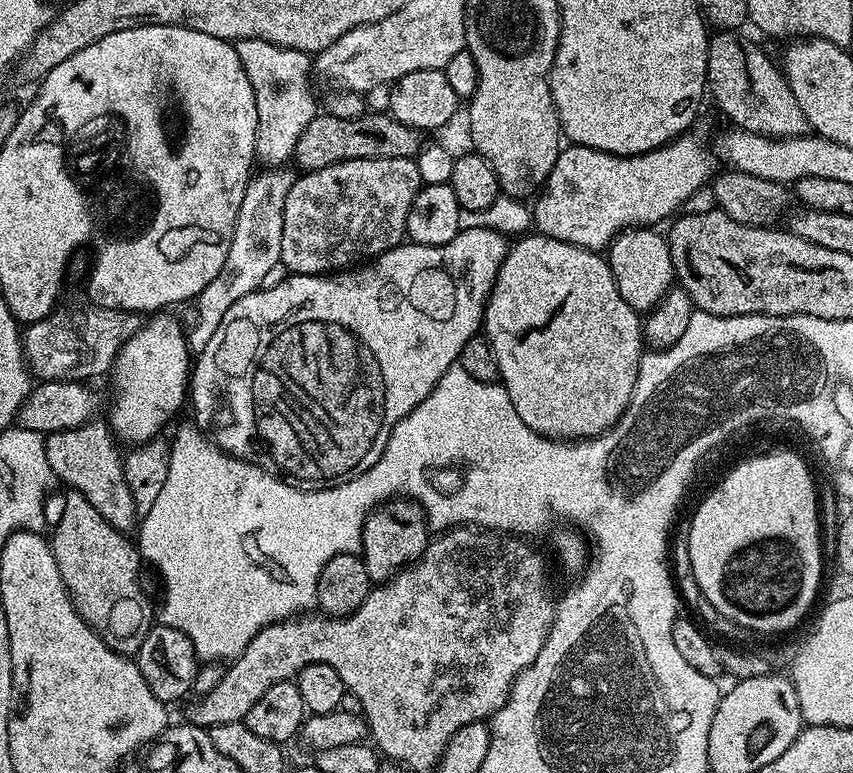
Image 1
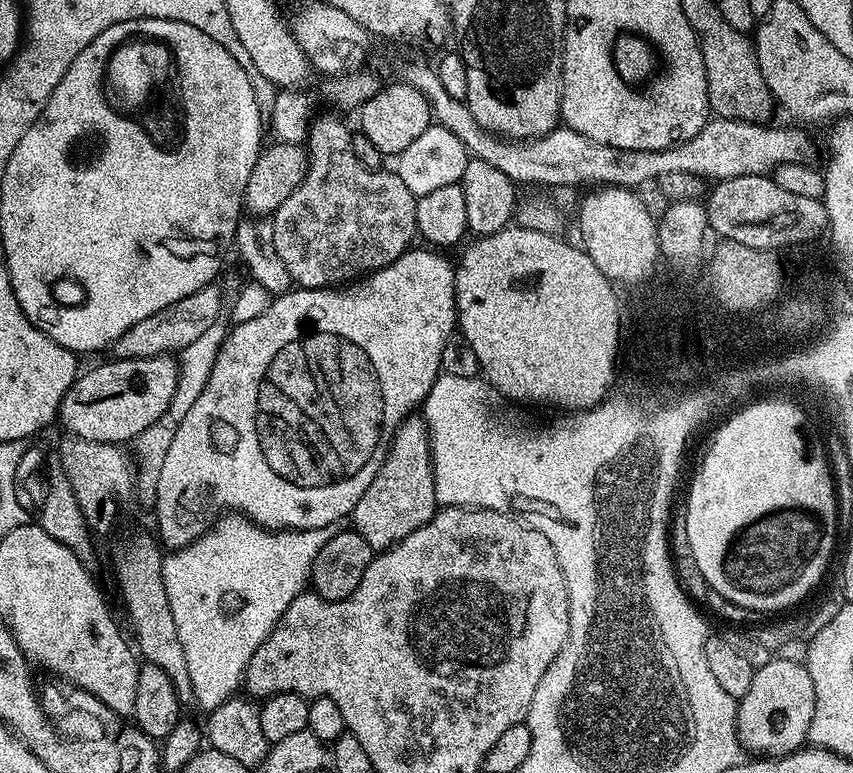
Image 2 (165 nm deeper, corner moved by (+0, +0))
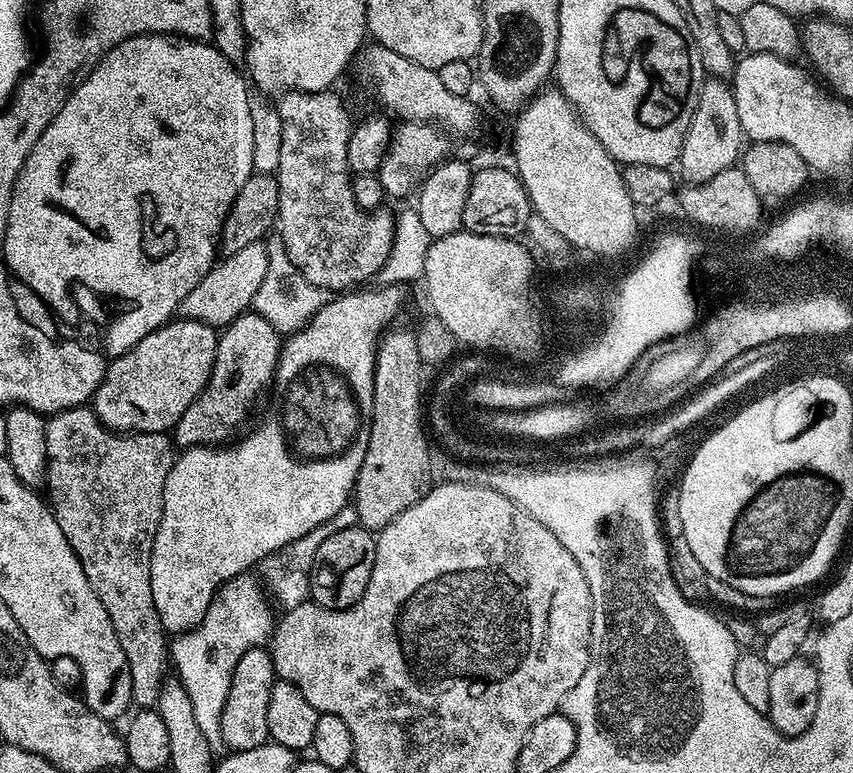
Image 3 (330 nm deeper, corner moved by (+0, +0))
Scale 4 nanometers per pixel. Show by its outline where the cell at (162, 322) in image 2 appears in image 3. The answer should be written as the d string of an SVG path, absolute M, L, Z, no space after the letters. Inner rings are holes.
M264 242L251 244L225 255L212 265L206 278L202 278L202 282L198 282L198 286L194 286L194 290L190 290L186 298L182 298L179 315L185 320L202 322L217 330L227 328L230 322L234 322L243 312L251 309L254 294L258 294L258 286L262 286L262 278L266 278L267 265L268 246Z

